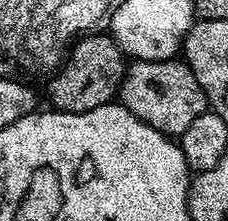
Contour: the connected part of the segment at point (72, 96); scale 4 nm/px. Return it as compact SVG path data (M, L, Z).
M84 34L71 45L58 71L47 81L48 100L57 112L89 112L117 99L126 71L126 56L111 35Z

